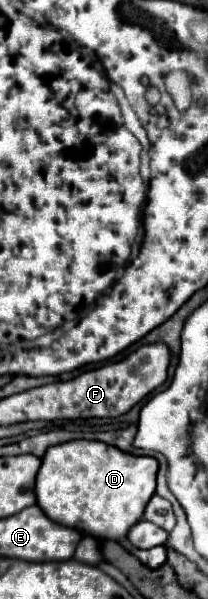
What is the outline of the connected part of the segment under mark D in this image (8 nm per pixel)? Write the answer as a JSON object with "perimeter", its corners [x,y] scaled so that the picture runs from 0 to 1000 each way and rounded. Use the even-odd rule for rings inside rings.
{"perimeter":[[[466,735],[303,738],[245,745],[207,761],[168,808],[178,845],[255,871],[399,891],[505,902],[591,902],[620,881],[678,868],[707,838],[745,825],[745,795],[745,765],[639,761]]]}

